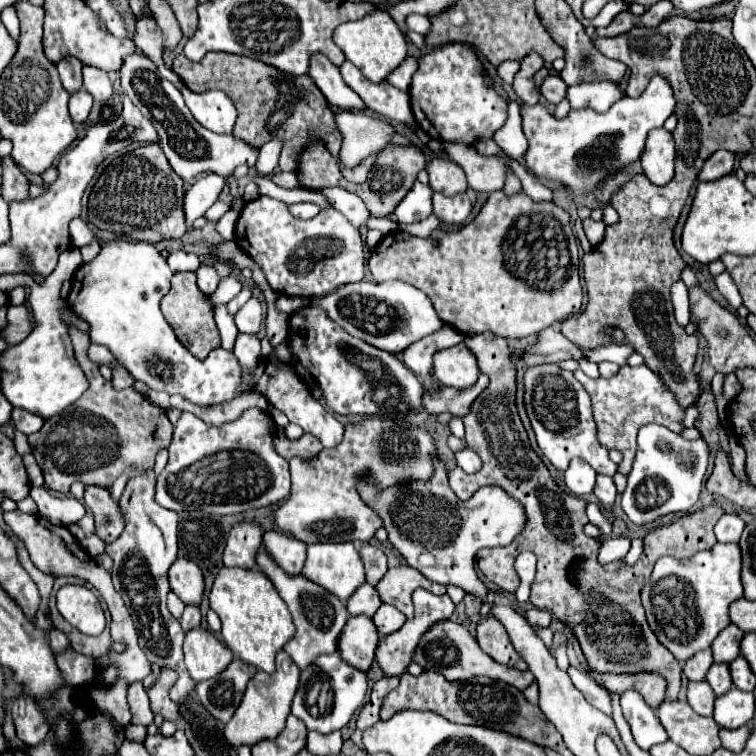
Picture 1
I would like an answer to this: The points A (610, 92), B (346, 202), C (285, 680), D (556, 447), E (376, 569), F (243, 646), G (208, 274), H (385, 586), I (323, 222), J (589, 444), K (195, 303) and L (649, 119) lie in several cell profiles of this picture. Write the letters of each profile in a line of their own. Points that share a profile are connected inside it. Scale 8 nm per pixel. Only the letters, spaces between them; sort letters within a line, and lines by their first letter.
A
B
C
D J
E
F
G
H
I
K
L

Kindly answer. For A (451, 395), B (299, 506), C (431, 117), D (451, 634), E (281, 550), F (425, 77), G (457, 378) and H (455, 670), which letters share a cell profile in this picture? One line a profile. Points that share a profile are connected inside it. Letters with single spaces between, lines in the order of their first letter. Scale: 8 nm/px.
A
B
C F
D H
E
G

